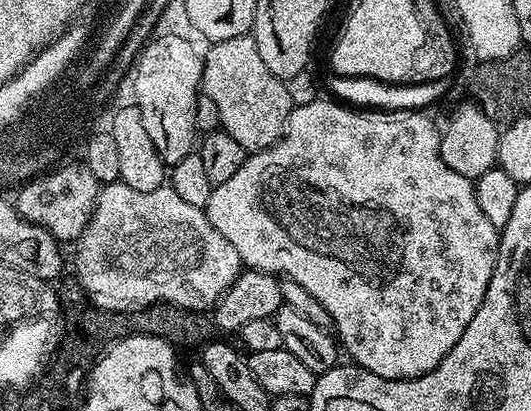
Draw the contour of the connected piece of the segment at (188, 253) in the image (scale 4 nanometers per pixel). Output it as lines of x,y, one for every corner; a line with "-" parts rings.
120,180
102,185
91,220
76,239
76,246
73,266
77,269
77,282
89,293
94,307
116,308
117,302
149,302
149,298
154,298
205,312
216,306
243,269
239,252
215,229
204,209
186,204
168,184
155,188
155,192
135,192
135,188
127,188

